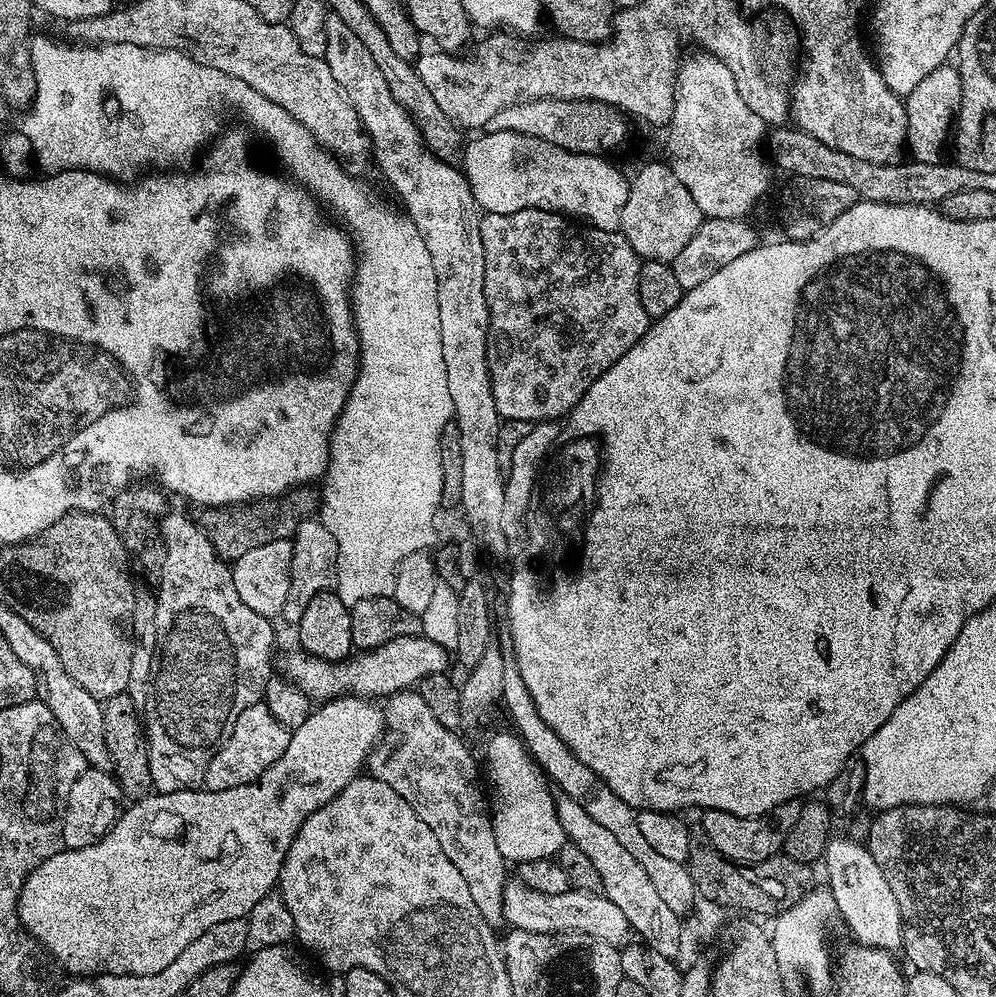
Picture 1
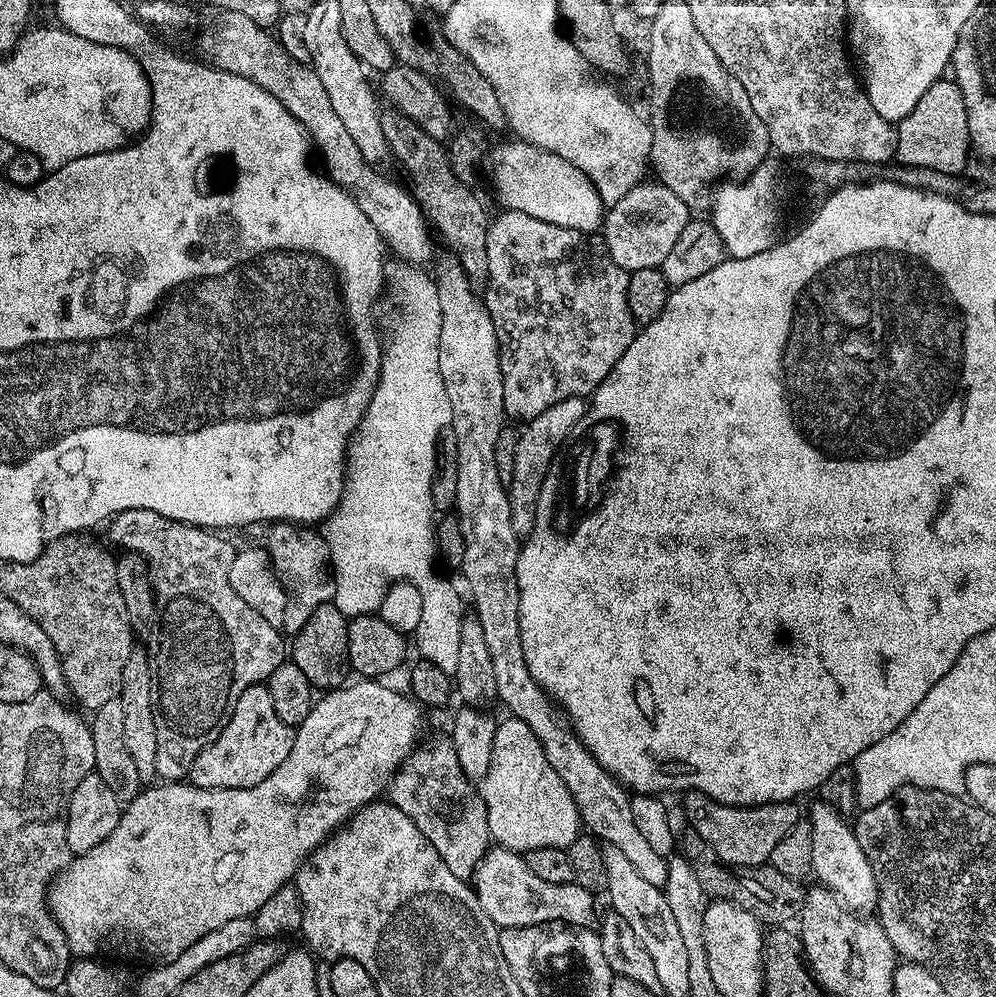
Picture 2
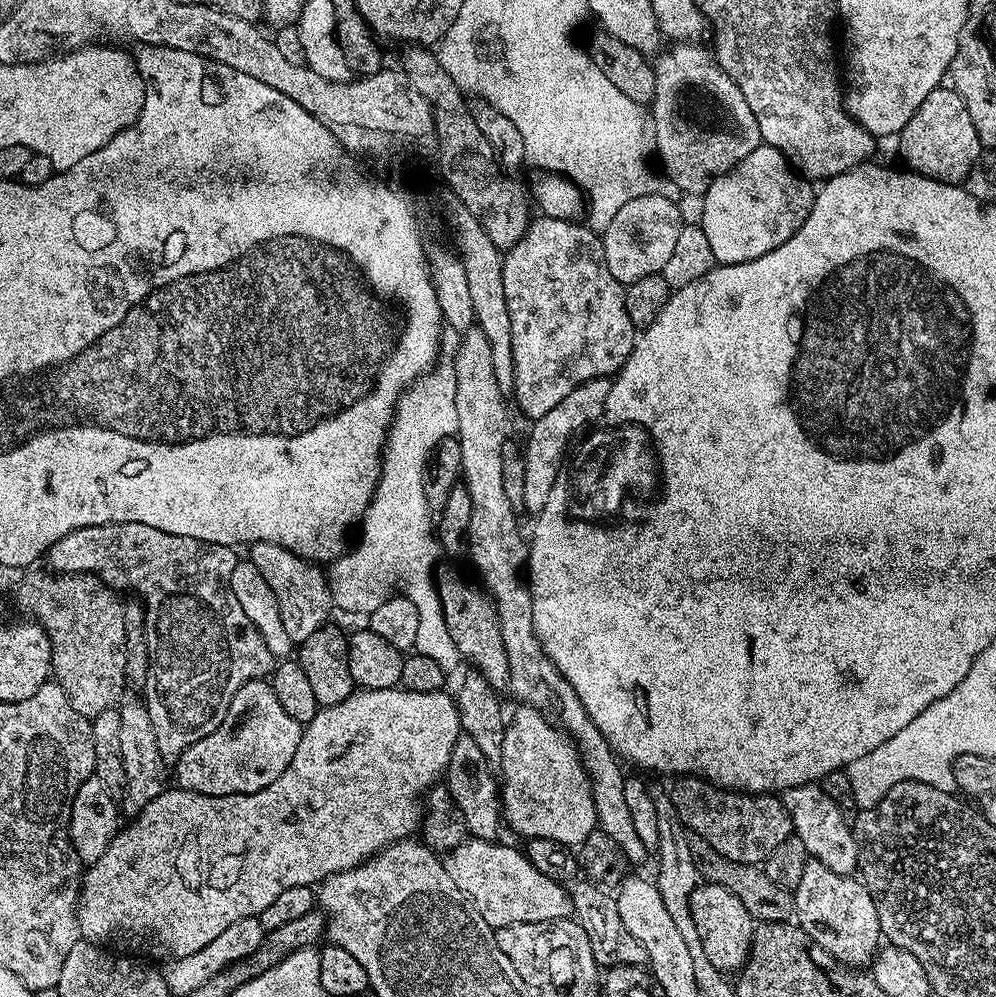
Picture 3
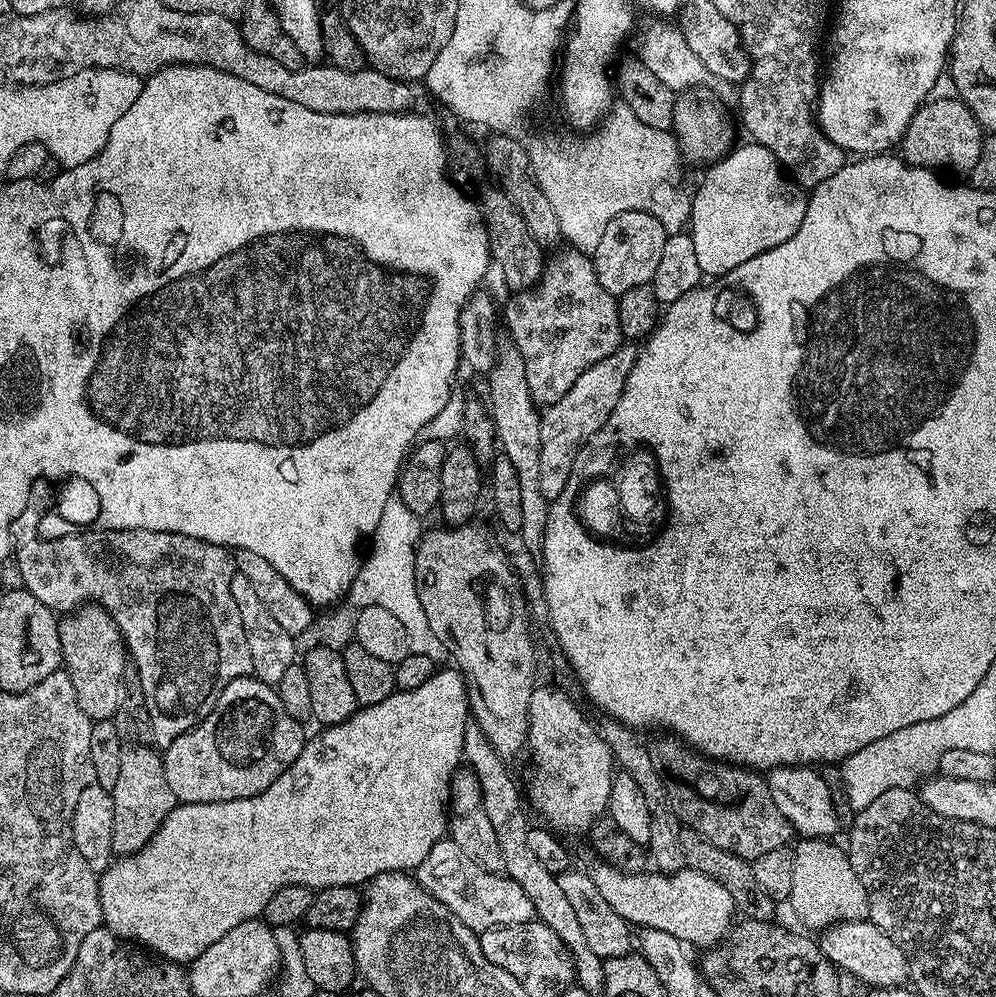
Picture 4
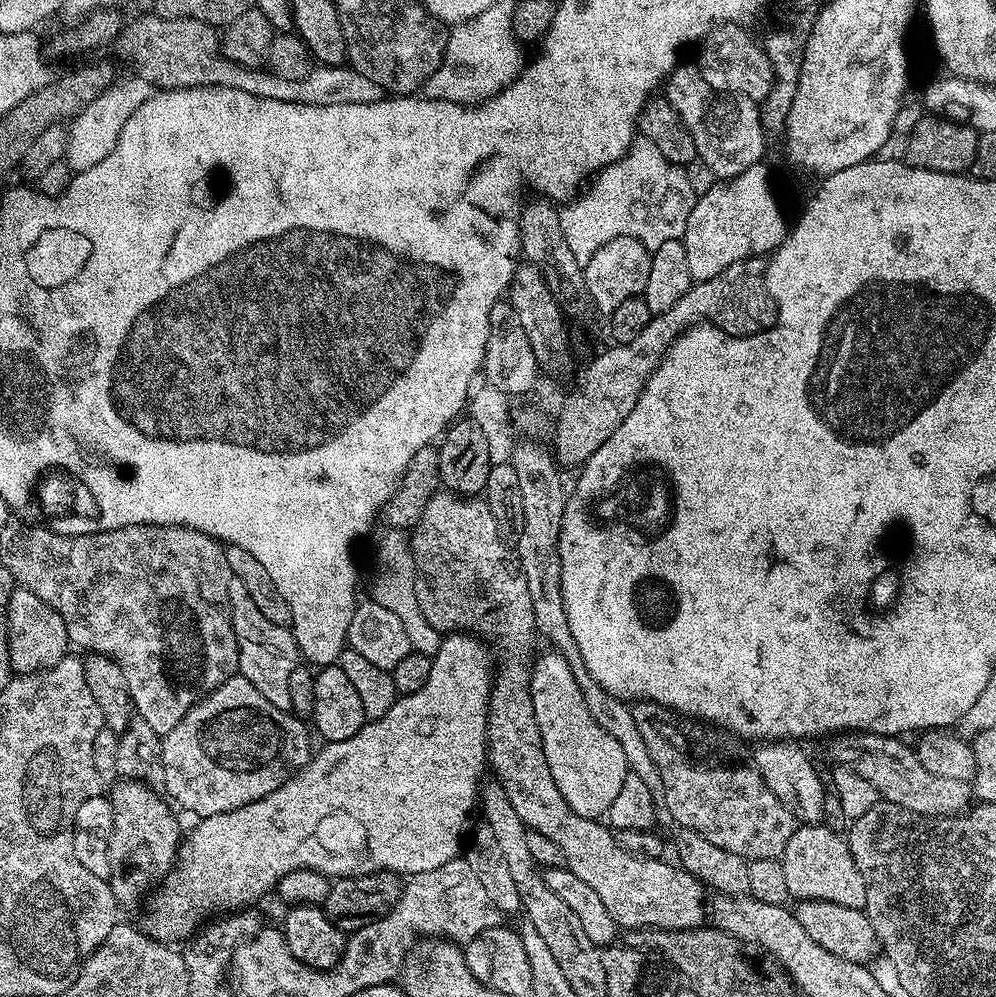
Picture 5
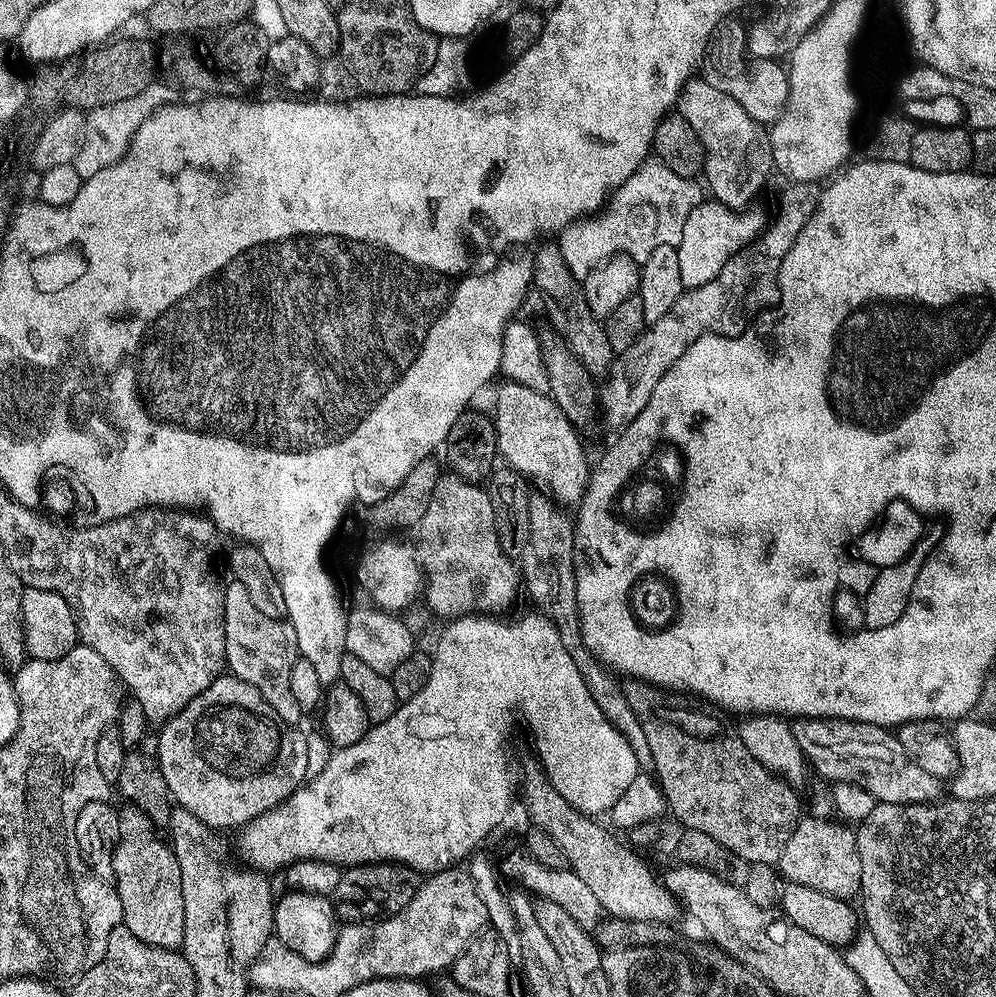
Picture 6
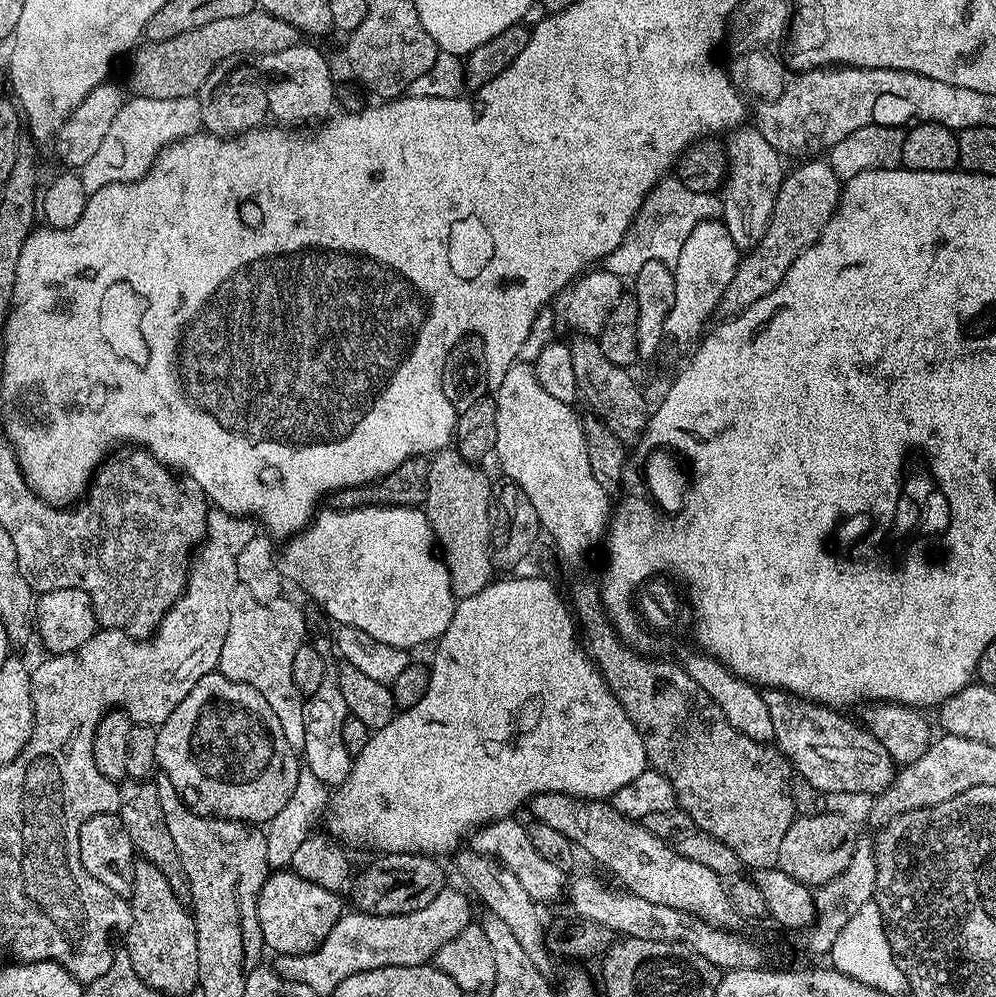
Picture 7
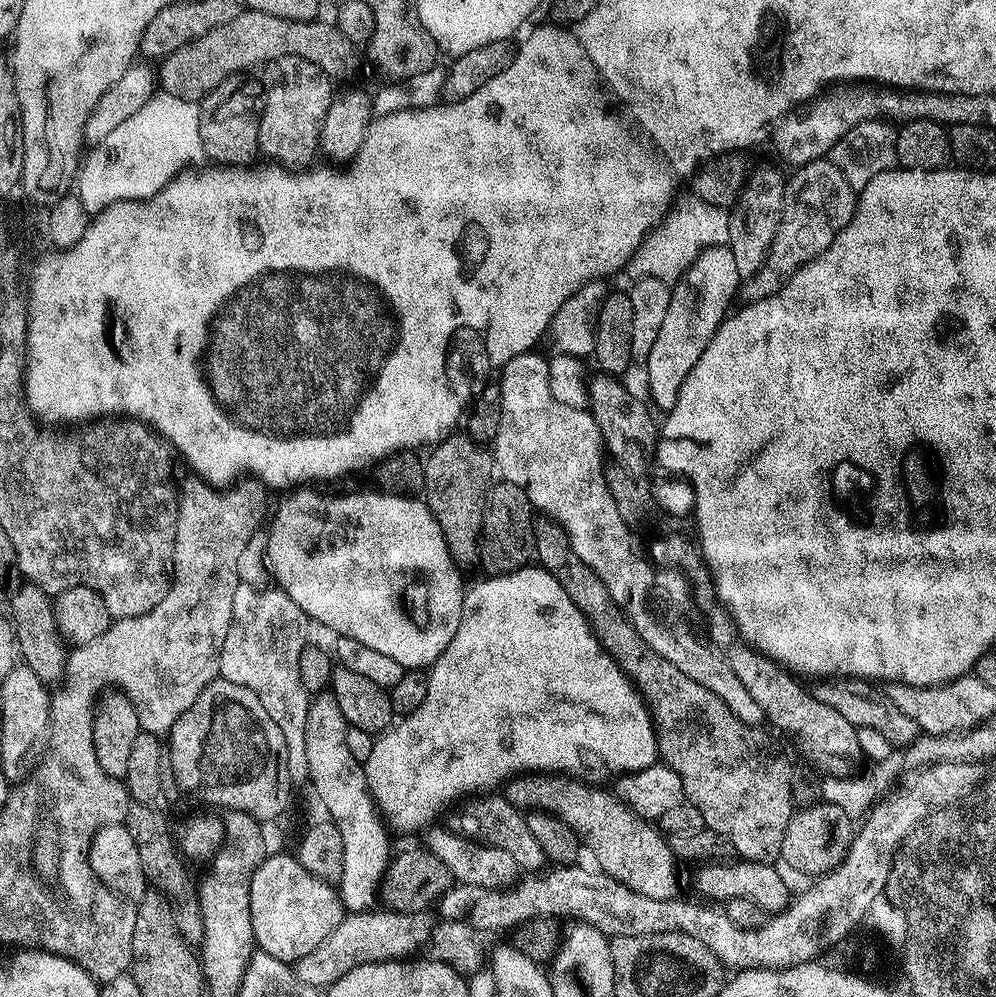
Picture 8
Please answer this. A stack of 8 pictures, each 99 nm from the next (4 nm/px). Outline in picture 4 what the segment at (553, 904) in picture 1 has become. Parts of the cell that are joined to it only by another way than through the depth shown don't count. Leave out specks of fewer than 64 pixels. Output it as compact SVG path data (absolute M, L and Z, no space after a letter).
M451 838L437 842L434 850L430 850L430 854L414 870L414 878L432 894L434 899L442 902L460 921L466 926L470 926L478 934L485 932L487 928L525 924L536 914L530 898L526 898L526 890L522 890L522 886L518 886L518 882L514 882L506 874L500 875L483 869L478 862L471 861L469 855Z

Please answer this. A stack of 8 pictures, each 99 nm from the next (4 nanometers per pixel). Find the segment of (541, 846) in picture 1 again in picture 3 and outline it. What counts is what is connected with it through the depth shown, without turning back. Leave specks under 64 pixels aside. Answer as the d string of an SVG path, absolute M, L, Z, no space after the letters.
M520 706L517 709L505 723L502 758L498 765L498 804L502 809L503 823L508 823L518 835L528 840L550 838L559 844L578 846L586 834L598 828L590 784L584 769L580 767L579 759L572 757L571 760L567 756L568 748L570 752L569 741L557 731L544 713L531 706Z

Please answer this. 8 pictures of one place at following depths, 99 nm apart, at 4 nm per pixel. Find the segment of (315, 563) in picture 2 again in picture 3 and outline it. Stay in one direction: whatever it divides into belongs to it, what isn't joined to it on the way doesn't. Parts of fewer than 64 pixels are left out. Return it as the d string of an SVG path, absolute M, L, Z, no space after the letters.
M257 540L246 552L247 559L252 561L258 570L262 570L262 578L276 595L278 610L282 614L282 627L286 629L286 638L292 640L293 645L299 646L303 640L310 638L314 630L329 623L331 612L334 612L328 576L323 567L307 560L301 560L281 544Z

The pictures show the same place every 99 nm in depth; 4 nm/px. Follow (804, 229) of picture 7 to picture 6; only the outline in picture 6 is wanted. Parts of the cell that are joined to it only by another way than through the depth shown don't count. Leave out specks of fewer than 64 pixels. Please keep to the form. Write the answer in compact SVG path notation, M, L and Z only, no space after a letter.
M792 182L787 187L788 189L781 194L780 201L776 204L776 213L773 214L772 220L770 216L766 227L751 244L738 250L738 254L734 254L730 258L730 262L726 262L726 266L722 266L722 270L718 270L716 277L710 282L706 282L706 286L685 290L678 298L678 302L674 302L674 306L670 306L670 310L658 322L645 327L638 342L634 346L630 346L630 350L619 353L618 359L610 369L610 377L607 381L609 384L605 388L603 385L602 388L602 420L605 420L610 427L616 428L615 430L623 430L627 428L629 422L638 418L638 414L642 414L642 406L646 406L646 402L650 402L650 394L654 394L654 386L658 386L658 382L662 382L662 374L666 374L666 370L670 370L670 366L674 366L674 362L678 362L678 358L682 358L682 354L686 354L686 350L690 350L690 346L694 342L698 342L698 338L706 335L738 336L745 328L749 327L750 317L753 315L752 307L755 306L760 291L770 287L771 284L773 287L774 281L780 275L780 267L786 254L790 254L790 246L794 246L798 234L802 234L802 226L806 226L806 222L810 222L820 201L822 188L819 183L798 184Z

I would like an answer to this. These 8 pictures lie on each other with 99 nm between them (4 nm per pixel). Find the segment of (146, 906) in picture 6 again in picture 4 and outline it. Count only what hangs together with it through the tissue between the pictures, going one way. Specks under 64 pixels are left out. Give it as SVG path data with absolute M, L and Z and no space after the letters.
M128 746L122 754L122 770L118 770L118 782L110 790L114 802L113 853L131 854L146 846L178 803L170 782L166 782L164 757L155 750L152 746Z

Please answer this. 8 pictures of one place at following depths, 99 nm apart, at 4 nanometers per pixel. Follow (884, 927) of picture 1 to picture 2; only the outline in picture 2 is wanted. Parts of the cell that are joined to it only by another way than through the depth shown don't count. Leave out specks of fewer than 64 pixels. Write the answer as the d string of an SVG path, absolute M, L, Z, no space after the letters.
M816 802L816 805L806 812L806 823L812 831L812 849L814 850L812 871L815 879L820 879L817 881L823 887L836 893L851 909L861 914L875 909L876 875L862 846L858 846L853 825L845 817L839 816L829 804L823 802Z

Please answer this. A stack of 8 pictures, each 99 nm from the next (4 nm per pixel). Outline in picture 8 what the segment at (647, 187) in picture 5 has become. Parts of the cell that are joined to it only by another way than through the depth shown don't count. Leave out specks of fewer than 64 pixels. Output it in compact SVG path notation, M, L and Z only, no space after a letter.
M691 194L684 195L673 203L659 227L652 230L648 239L640 244L640 248L632 256L626 272L627 275L632 275L633 281L656 278L671 286L708 248L727 245L730 234L729 213L718 206L710 206L710 202L702 202L702 198Z

